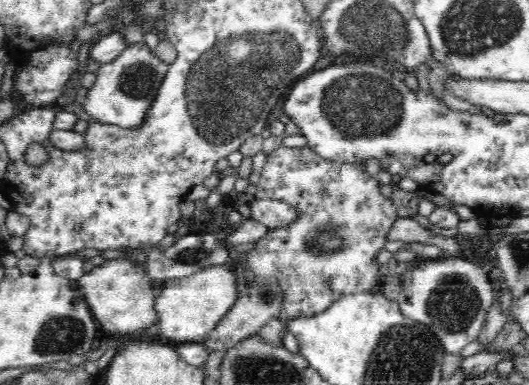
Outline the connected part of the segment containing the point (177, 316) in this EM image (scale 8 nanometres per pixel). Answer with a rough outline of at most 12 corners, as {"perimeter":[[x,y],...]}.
{"perimeter":[[226,266],[164,282],[156,332],[208,338],[239,298]]}

